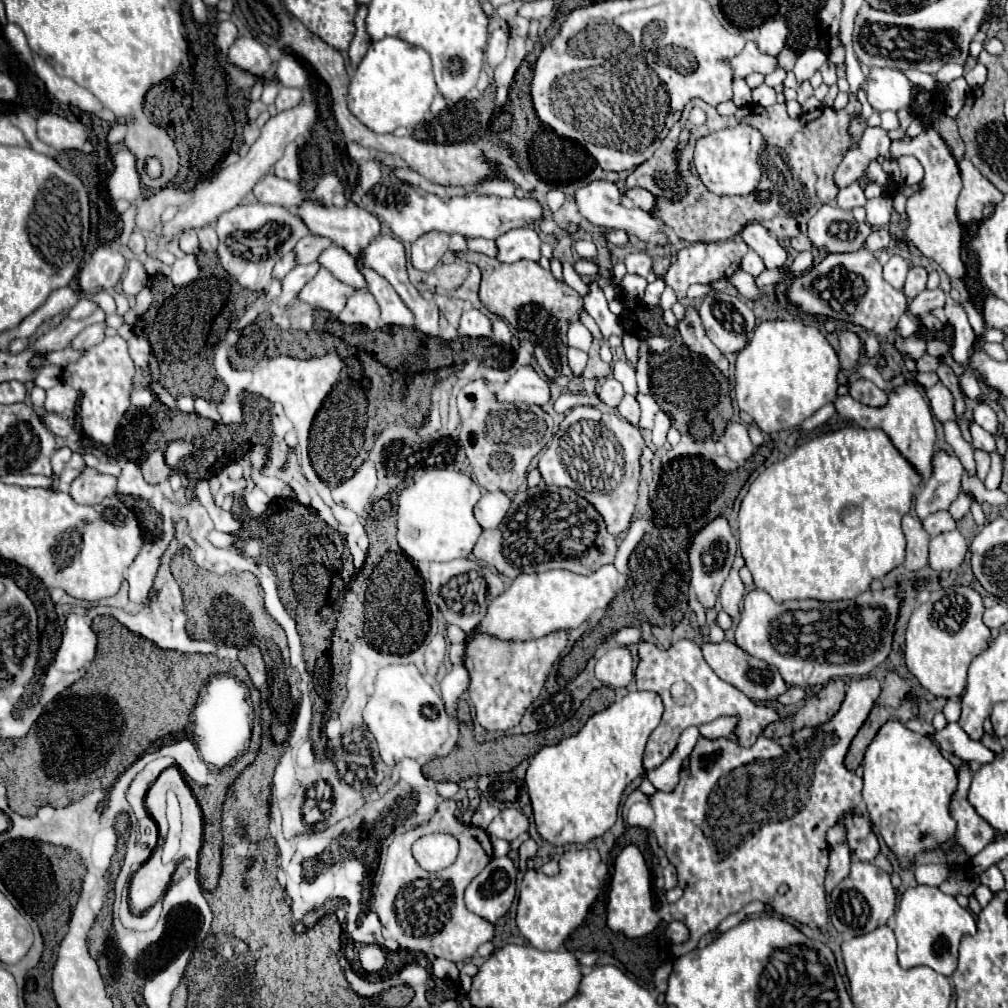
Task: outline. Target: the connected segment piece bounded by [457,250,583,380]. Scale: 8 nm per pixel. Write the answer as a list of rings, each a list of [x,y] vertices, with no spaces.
[[[469,250],[457,252],[457,258],[471,260],[479,266],[483,274],[479,298],[485,308],[507,320],[517,330],[527,330],[533,336],[535,358],[545,376],[553,380],[557,376],[569,376],[571,370],[567,364],[567,330],[571,322],[579,320],[583,298],[571,286],[557,280],[551,270],[541,268],[537,262],[519,260],[515,264],[503,264],[497,258],[489,258],[485,254]]]

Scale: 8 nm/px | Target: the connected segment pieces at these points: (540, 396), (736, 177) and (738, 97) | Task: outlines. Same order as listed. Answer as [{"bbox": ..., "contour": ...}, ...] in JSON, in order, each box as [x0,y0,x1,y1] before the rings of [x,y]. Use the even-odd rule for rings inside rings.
[{"bbox":[497,368,551,404],"contour":[[[519,368],[511,380],[497,392],[497,398],[503,402],[525,402],[525,404],[547,404],[551,400],[551,394],[547,390],[547,382],[531,368]]]},{"bbox":[693,126,761,196],"contour":[[[735,126],[727,130],[719,130],[717,134],[705,136],[698,140],[693,160],[701,182],[719,196],[725,194],[749,194],[755,190],[761,178],[761,168],[757,164],[759,160],[759,148],[761,148],[761,134],[751,126]],[[743,130],[753,130],[753,134],[745,134]]]},{"bbox":[733,80,751,106],"contour":[[[735,80],[733,82],[733,100],[735,100],[735,106],[747,106],[751,102],[751,88],[745,84],[745,80]]]}]

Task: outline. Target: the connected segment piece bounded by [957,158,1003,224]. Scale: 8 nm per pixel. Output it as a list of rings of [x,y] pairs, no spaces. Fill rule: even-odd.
[[[963,158],[959,160],[959,172],[963,178],[963,190],[957,200],[957,218],[963,224],[979,222],[981,210],[985,204],[999,204],[1003,200],[1003,194],[983,176],[975,166]]]

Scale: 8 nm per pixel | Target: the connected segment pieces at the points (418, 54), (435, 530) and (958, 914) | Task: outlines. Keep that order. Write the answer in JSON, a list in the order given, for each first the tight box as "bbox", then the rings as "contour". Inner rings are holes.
[{"bbox":[349,36,437,134],"contour":[[[387,36],[379,42],[373,42],[367,50],[367,54],[363,56],[363,60],[359,62],[351,84],[349,84],[349,110],[371,130],[387,134],[393,132],[399,126],[411,126],[417,124],[425,118],[425,114],[429,112],[429,106],[433,102],[437,94],[437,86],[433,80],[433,70],[431,70],[431,60],[429,54],[423,48],[411,46],[409,42],[401,40],[401,38],[393,38]]]},{"bbox":[397,470,483,562],"contour":[[[429,470],[417,482],[407,486],[399,496],[397,508],[397,542],[407,552],[413,562],[449,562],[455,558],[467,558],[473,552],[473,546],[483,532],[479,522],[473,516],[475,504],[481,500],[481,488],[477,482],[457,470]]]},{"bbox":[895,886,975,978],"contour":[[[915,886],[903,892],[895,916],[895,936],[899,944],[897,956],[901,968],[929,966],[947,978],[953,976],[963,934],[975,934],[975,918],[967,908],[961,908],[953,896],[943,894],[935,886]]]}]

